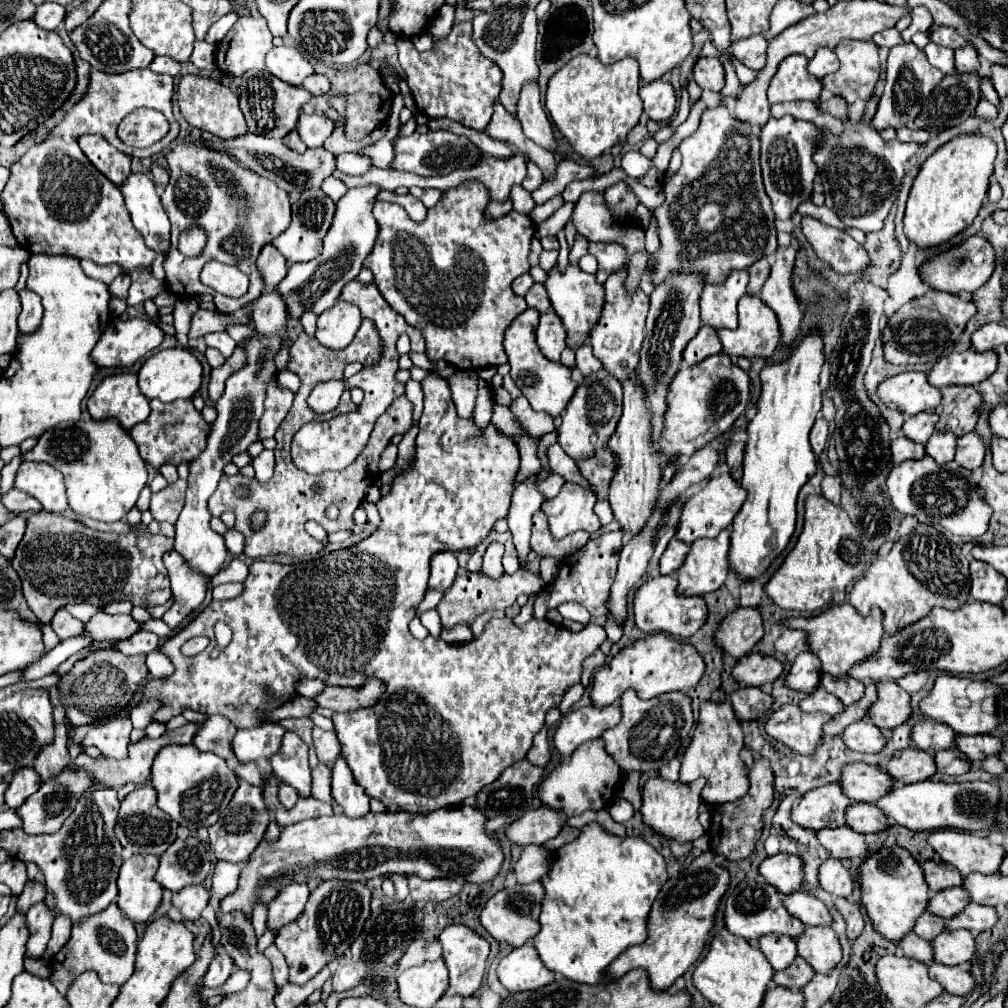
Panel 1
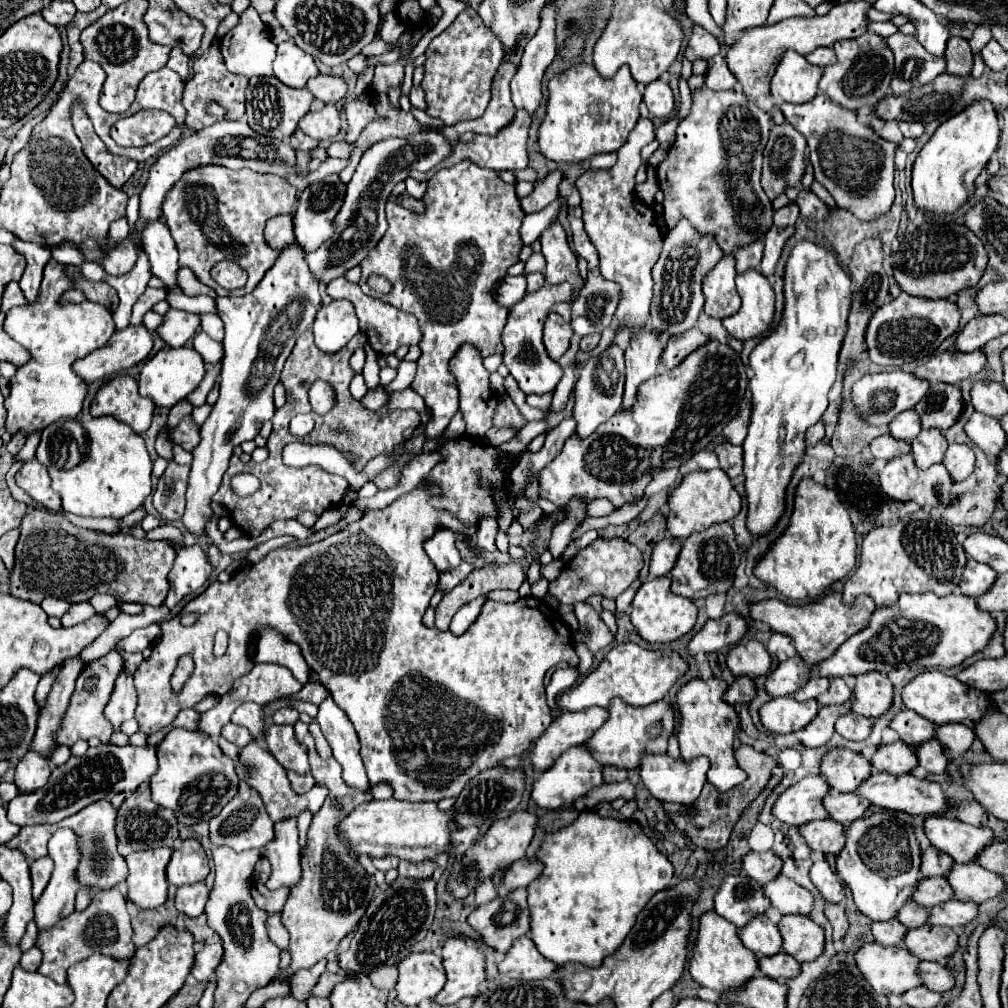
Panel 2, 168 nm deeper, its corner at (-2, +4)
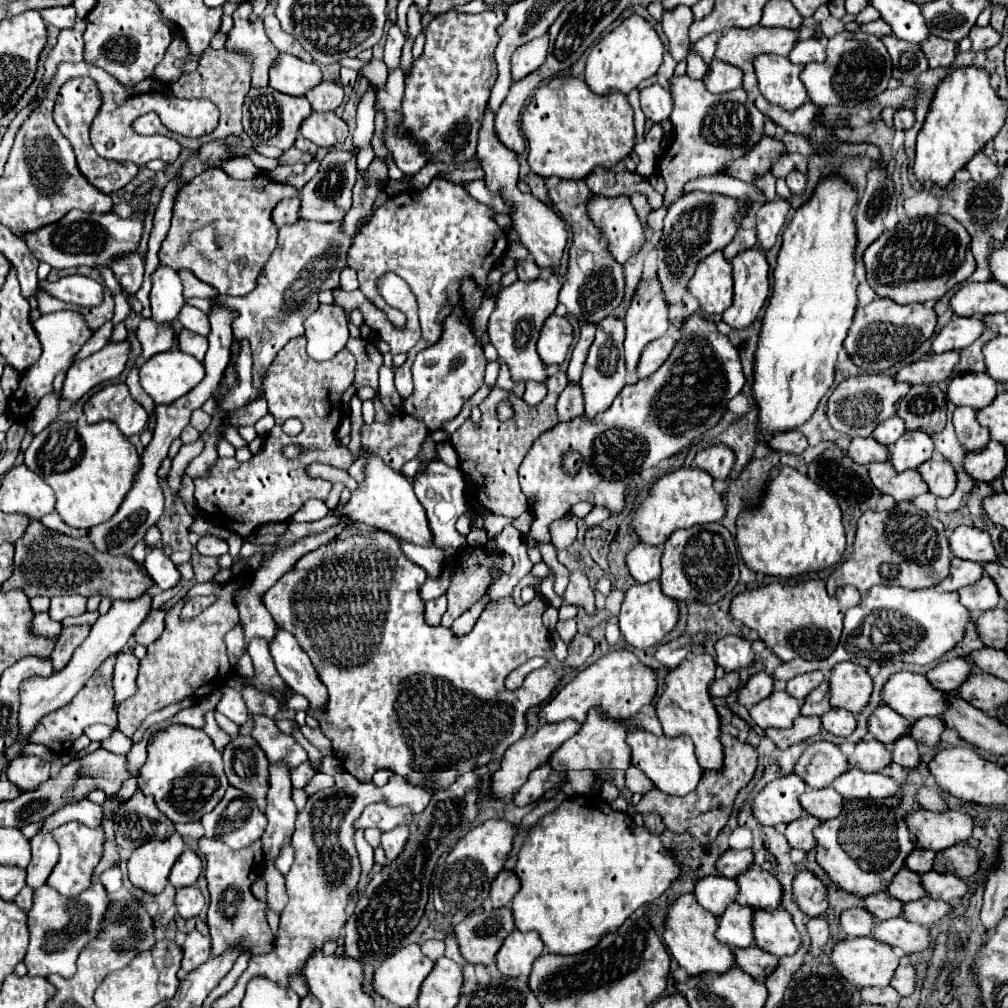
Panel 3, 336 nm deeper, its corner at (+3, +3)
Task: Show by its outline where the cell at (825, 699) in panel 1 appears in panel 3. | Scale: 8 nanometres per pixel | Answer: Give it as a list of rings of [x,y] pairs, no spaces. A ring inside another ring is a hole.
[[[809,671],[803,675],[797,675],[793,679],[789,679],[787,683],[787,693],[797,697],[797,699],[805,699],[809,691],[813,691],[819,683],[823,681],[823,673],[821,671]]]

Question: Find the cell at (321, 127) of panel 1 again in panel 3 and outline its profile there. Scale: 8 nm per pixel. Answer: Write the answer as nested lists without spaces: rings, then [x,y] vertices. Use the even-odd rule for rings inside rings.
[[[311,113],[301,125],[301,135],[315,145],[329,149],[347,139],[349,127],[335,113]]]

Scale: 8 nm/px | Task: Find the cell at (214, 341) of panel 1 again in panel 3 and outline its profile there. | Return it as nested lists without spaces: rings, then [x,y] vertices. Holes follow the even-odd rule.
[[[183,305],[183,309],[181,309],[177,319],[179,319],[179,323],[185,329],[189,329],[189,331],[193,331],[197,335],[207,337],[207,333],[209,333],[209,319],[207,319],[205,313],[201,313],[201,309],[191,307],[191,305]]]

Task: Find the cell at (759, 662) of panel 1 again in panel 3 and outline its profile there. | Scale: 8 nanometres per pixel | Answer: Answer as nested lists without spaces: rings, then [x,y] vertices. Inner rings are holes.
[[[727,635],[727,637],[721,637],[717,643],[715,643],[715,663],[719,667],[723,667],[725,671],[741,671],[745,667],[751,667],[755,655],[751,651],[751,643],[741,639],[741,637],[735,637],[735,635]]]

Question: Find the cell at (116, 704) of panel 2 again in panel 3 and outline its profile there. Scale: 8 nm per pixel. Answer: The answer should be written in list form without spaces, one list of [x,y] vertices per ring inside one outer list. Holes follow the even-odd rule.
[[[117,653],[117,663],[115,663],[115,677],[113,677],[113,687],[115,687],[115,703],[119,705],[123,699],[129,699],[135,695],[137,685],[137,667],[139,659],[133,653]]]

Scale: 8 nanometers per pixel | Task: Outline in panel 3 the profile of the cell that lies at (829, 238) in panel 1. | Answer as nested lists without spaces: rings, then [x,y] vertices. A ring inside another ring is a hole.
[[[791,171],[789,175],[787,175],[787,185],[789,185],[789,189],[791,189],[791,193],[803,193],[803,189],[805,189],[805,175],[801,173],[801,171]]]

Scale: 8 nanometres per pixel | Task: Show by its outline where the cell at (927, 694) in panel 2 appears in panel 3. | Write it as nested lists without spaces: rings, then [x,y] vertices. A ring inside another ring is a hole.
[[[895,673],[889,677],[881,691],[881,699],[899,715],[907,717],[909,721],[921,717],[941,717],[947,711],[945,693],[937,691],[929,685],[923,675],[917,673]]]

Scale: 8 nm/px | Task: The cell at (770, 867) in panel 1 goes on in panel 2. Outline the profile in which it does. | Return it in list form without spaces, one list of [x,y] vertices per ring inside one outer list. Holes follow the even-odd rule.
[[[768,850],[768,852],[748,852],[742,860],[742,870],[750,878],[758,880],[760,884],[766,884],[782,872],[782,858],[774,856],[772,850]]]

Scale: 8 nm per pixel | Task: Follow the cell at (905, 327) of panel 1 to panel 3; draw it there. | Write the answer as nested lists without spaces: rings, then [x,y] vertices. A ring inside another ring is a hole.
[[[875,299],[865,307],[857,307],[849,337],[845,339],[843,347],[857,367],[865,371],[887,371],[911,355],[925,339],[929,339],[935,325],[937,315],[931,305],[895,305],[887,299]]]

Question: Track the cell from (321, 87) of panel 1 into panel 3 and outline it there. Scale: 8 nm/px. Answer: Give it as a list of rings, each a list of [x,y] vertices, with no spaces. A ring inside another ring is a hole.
[[[321,81],[305,97],[309,99],[313,111],[319,111],[319,113],[335,111],[343,103],[343,87],[333,81]]]

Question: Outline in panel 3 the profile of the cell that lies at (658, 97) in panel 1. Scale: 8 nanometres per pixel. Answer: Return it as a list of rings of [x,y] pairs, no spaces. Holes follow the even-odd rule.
[[[651,85],[651,87],[641,89],[639,101],[641,101],[641,111],[653,123],[661,123],[669,119],[671,109],[673,109],[673,99],[671,99],[671,93],[663,89],[661,85]]]

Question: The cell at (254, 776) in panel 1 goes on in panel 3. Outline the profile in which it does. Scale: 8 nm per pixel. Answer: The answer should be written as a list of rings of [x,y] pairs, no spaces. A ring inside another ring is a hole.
[[[207,711],[205,715],[207,715],[207,723],[205,723],[203,731],[213,739],[215,749],[217,749],[217,751],[223,751],[223,747],[227,745],[227,741],[229,741],[231,737],[225,735],[225,731],[217,725],[217,721],[215,721],[215,711]]]

